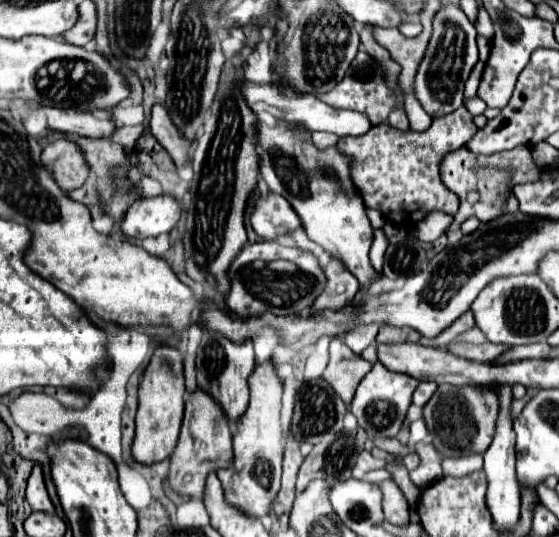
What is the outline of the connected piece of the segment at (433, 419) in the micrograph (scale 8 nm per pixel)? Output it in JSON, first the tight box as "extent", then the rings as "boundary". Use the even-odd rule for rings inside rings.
{"extent":[424,384,498,458],"boundary":[[[440,384],[436,394],[424,406],[424,422],[428,426],[432,444],[442,458],[456,458],[468,454],[484,454],[492,442],[498,416],[498,396],[488,386],[448,386]]]}

